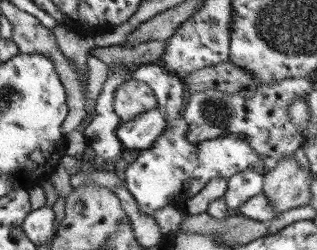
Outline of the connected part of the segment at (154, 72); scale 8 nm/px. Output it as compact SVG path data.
M158 63L132 67L130 78L144 82L152 90L157 106L165 114L167 122L167 128L152 146L142 149L138 157L123 171L122 184L128 189L142 214L151 216L154 210L168 205L180 209L187 208L190 199L213 178L228 179L246 169L255 170L263 175L262 172L265 171L261 168L255 150L252 150L247 141L240 136L222 135L195 144L187 141L186 121L181 115L187 93L181 78L169 74L163 67L159 67Z

